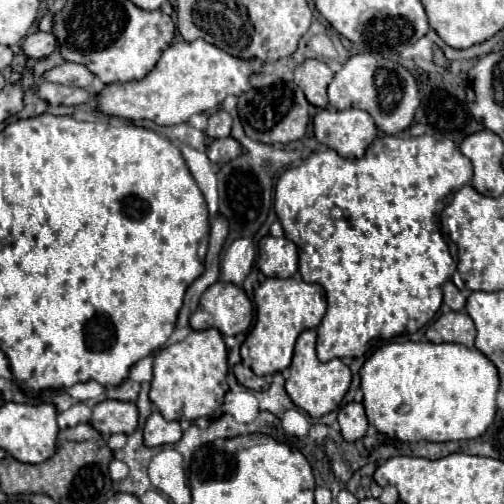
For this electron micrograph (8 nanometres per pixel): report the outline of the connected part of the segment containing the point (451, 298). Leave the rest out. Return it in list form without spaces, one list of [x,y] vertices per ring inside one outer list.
[[[445,282],[443,286],[443,302],[451,308],[451,310],[463,310],[465,308],[465,294],[453,284],[453,282]]]

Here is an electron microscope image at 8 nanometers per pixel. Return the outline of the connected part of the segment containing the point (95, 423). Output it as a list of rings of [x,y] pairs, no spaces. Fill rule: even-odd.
[[[103,400],[93,406],[91,426],[109,438],[111,434],[131,434],[137,428],[137,406],[135,402]]]

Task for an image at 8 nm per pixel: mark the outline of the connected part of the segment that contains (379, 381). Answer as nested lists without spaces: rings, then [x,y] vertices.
[[[389,342],[367,358],[359,374],[369,424],[405,442],[479,438],[497,412],[497,368],[485,354],[463,344]]]

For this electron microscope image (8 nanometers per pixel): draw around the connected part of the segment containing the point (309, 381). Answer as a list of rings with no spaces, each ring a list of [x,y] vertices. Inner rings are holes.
[[[305,330],[299,334],[297,344],[295,344],[293,362],[289,366],[289,378],[285,382],[285,390],[297,408],[305,410],[313,418],[319,418],[323,414],[329,414],[341,404],[351,384],[351,370],[339,358],[325,362],[325,364],[319,362],[315,354],[315,338],[317,338],[315,330]]]

